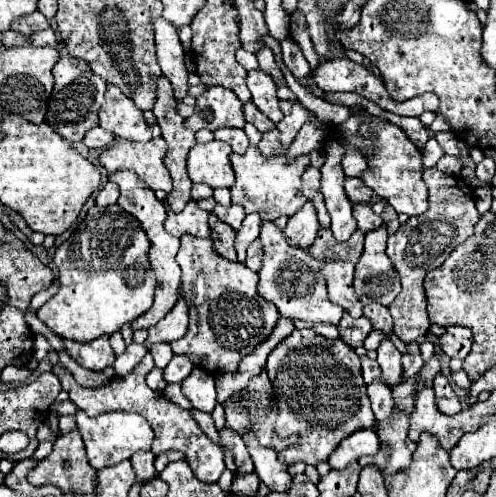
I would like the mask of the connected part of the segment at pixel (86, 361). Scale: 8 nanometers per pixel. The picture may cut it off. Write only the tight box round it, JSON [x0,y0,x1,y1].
[64,337,114,371]

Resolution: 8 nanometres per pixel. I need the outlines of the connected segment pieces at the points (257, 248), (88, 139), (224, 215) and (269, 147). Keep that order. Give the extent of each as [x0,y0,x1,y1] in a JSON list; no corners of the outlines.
[[244,239,262,271],[84,127,114,149],[214,205,244,231],[258,129,280,157]]

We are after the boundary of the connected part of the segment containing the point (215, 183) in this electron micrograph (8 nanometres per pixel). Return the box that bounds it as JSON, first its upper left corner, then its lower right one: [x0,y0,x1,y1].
[188,141,234,189]

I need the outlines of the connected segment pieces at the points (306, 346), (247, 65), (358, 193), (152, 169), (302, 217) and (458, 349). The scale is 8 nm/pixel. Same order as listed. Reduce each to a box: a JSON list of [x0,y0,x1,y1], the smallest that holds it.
[[266,329,376,465],[236,49,258,71],[344,177,372,203],[100,133,172,193],[284,201,320,249],[438,325,472,359]]

